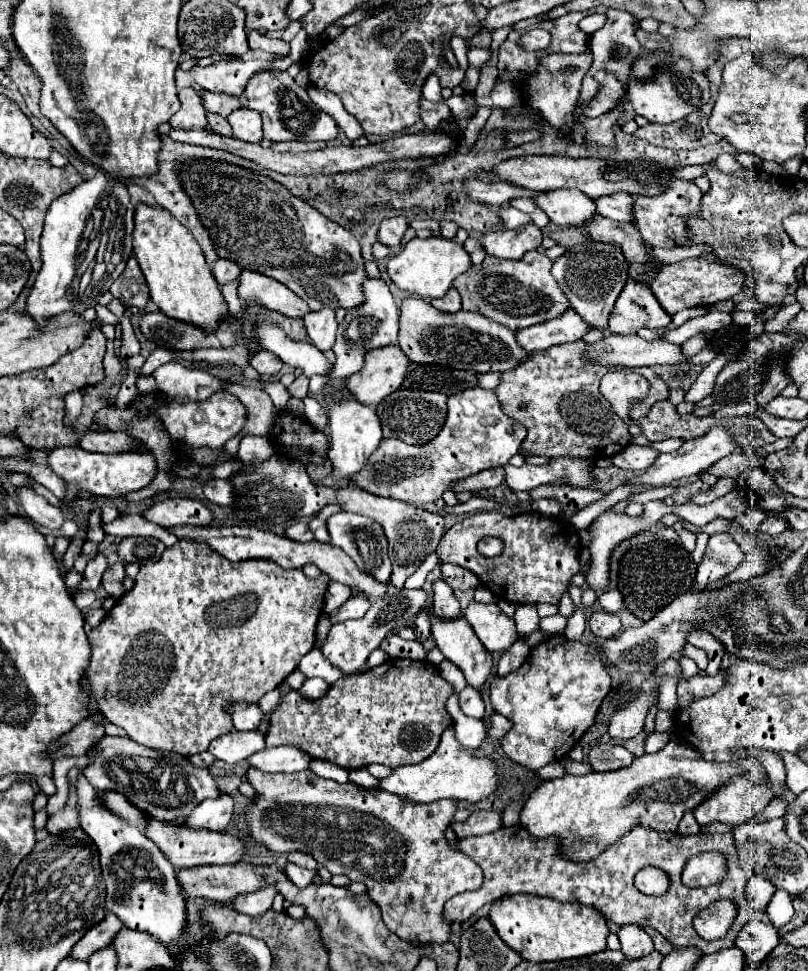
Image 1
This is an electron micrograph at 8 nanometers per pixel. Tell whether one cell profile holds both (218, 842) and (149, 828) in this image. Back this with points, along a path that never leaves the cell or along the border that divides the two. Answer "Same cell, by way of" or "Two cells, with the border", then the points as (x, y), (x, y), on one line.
Same cell, by way of (183, 836)

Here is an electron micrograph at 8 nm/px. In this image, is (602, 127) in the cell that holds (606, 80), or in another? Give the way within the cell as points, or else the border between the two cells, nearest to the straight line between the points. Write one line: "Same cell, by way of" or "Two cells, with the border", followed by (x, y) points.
Two cells, with the border (577, 124), (581, 122), (581, 118), (598, 118), (622, 105)

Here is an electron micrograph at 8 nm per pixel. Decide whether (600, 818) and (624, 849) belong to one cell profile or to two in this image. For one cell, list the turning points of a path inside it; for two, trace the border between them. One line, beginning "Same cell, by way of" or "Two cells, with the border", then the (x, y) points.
Two cells, with the border (584, 862), (598, 857), (608, 845), (617, 842), (632, 827), (641, 825), (654, 829), (654, 831), (659, 831)

